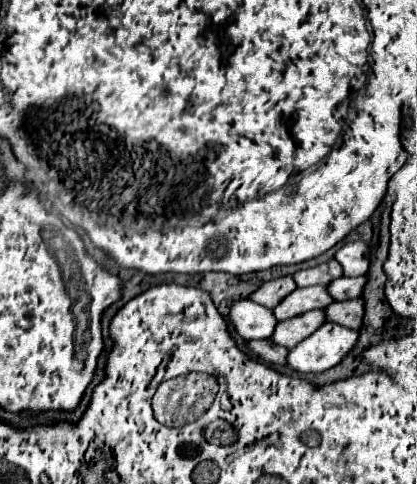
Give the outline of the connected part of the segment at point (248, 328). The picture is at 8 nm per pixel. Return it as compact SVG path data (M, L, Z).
M252 300L234 302L230 310L230 320L244 340L266 340L274 334L274 328L278 324L272 310Z

